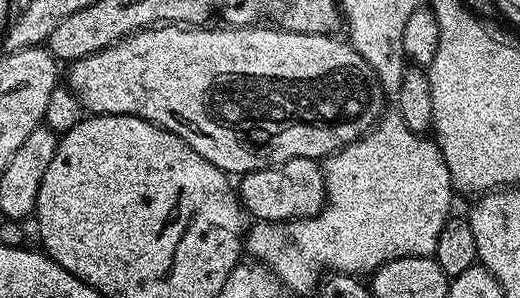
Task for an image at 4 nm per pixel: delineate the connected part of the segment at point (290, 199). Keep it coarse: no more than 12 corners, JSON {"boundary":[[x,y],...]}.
{"boundary":[[310,158],[245,172],[238,195],[256,222],[305,220],[326,203]]}

